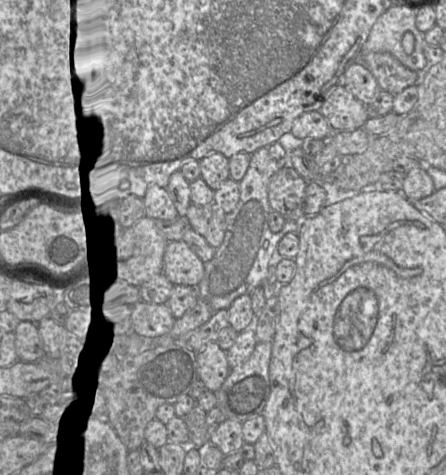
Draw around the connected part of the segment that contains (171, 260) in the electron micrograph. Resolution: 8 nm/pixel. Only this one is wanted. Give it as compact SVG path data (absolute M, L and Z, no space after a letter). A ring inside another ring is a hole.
M184 241L167 242L162 274L174 285L196 288L203 279L204 262Z

